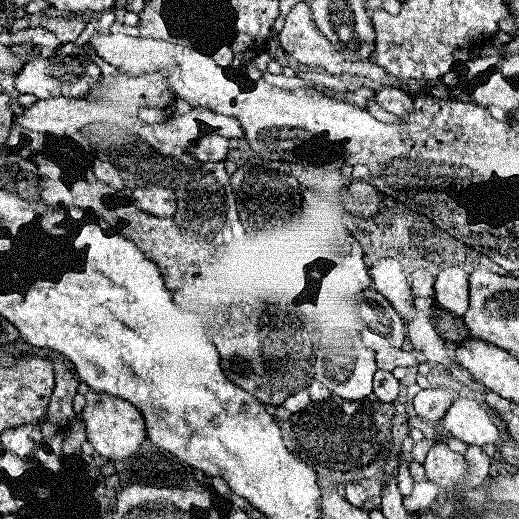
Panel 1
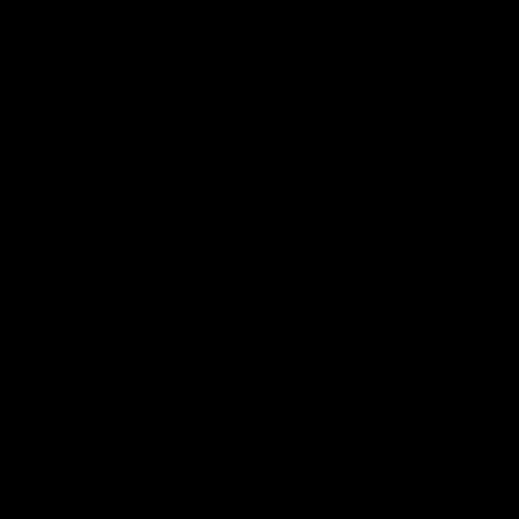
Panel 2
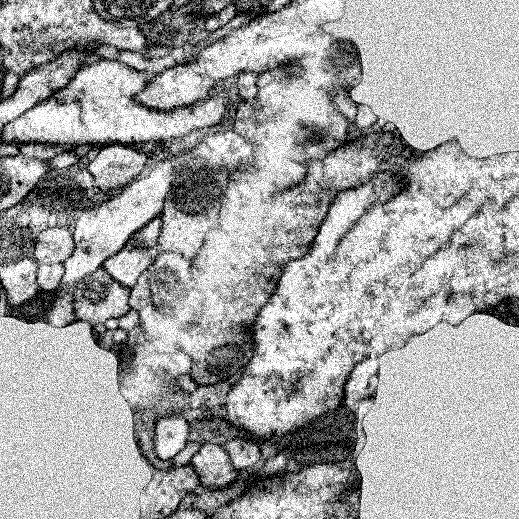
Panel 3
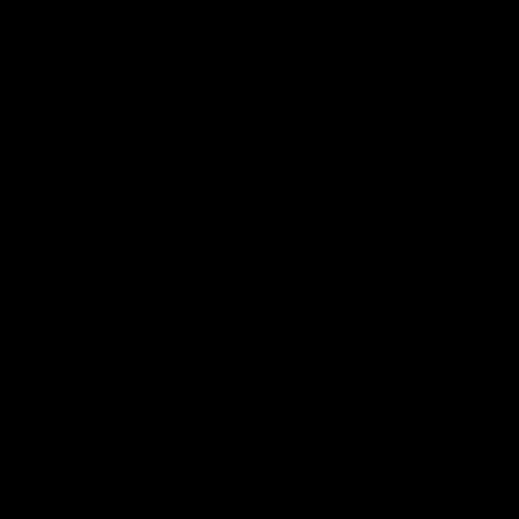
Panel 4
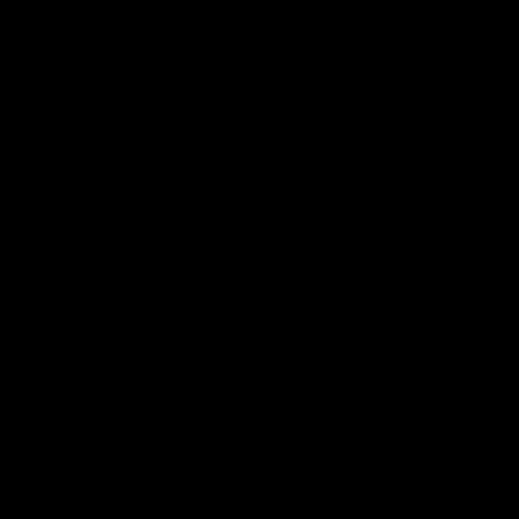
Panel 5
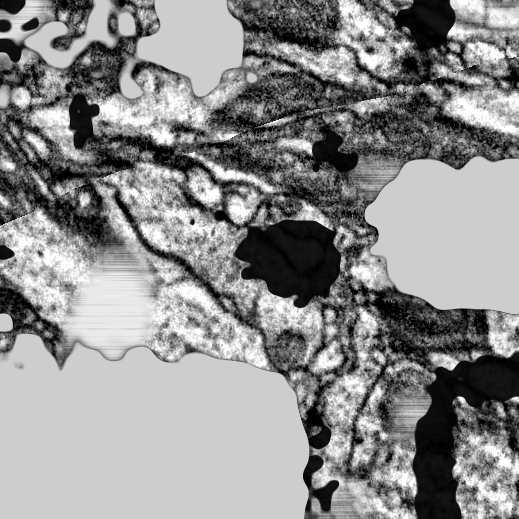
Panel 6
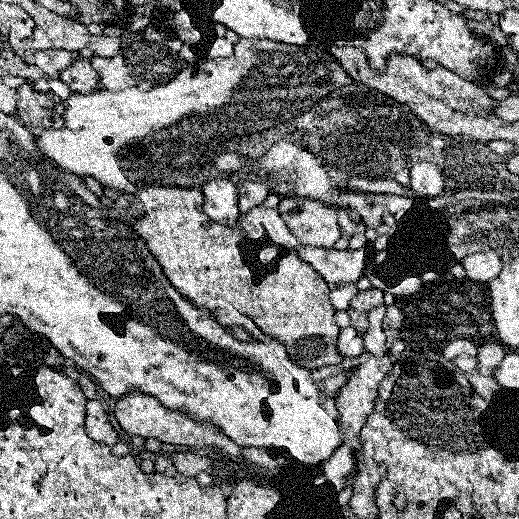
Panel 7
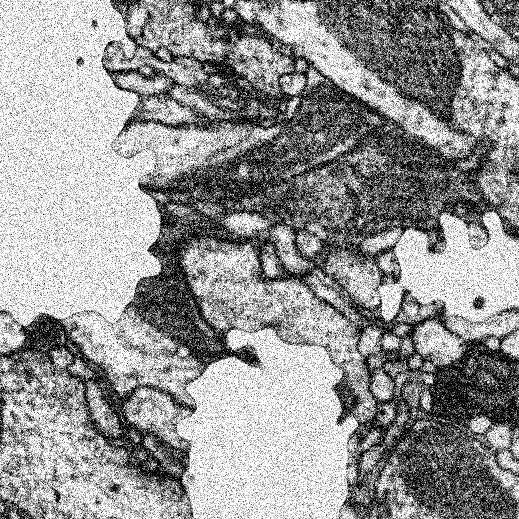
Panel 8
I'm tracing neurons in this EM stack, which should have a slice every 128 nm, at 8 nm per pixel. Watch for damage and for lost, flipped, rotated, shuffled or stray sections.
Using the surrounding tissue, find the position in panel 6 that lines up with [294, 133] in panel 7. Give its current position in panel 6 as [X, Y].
[294, 130]

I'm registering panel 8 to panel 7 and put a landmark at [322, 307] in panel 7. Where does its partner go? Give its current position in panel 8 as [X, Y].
[354, 362]

